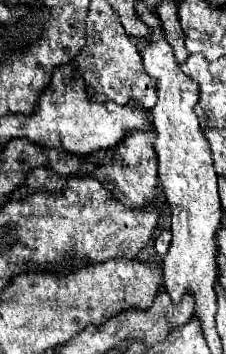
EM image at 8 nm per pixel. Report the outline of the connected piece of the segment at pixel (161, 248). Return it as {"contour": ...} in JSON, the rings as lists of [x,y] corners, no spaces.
{"contour":[[[162,231],[158,237],[156,237],[156,241],[154,241],[154,249],[156,249],[156,253],[160,255],[160,257],[164,257],[166,253],[168,253],[168,247],[170,247],[170,231]]]}

